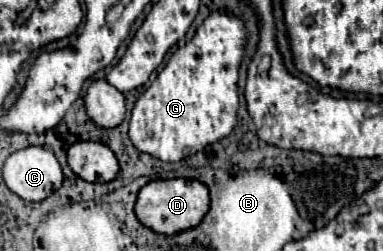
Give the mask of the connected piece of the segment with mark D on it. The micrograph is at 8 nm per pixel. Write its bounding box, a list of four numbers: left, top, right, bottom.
[135,179,209,235]

